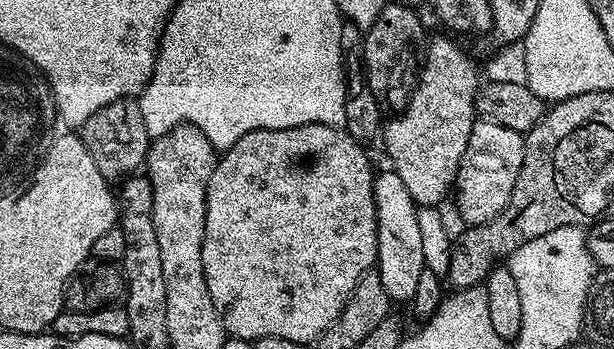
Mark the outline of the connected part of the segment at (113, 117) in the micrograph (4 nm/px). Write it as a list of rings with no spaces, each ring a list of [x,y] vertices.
[[[124,98],[117,102],[109,102],[109,106],[101,106],[101,110],[94,112],[82,124],[81,135],[83,145],[89,150],[93,162],[97,162],[97,170],[101,170],[108,182],[122,181],[144,167],[149,137],[145,130],[145,118],[141,118],[138,99]]]

